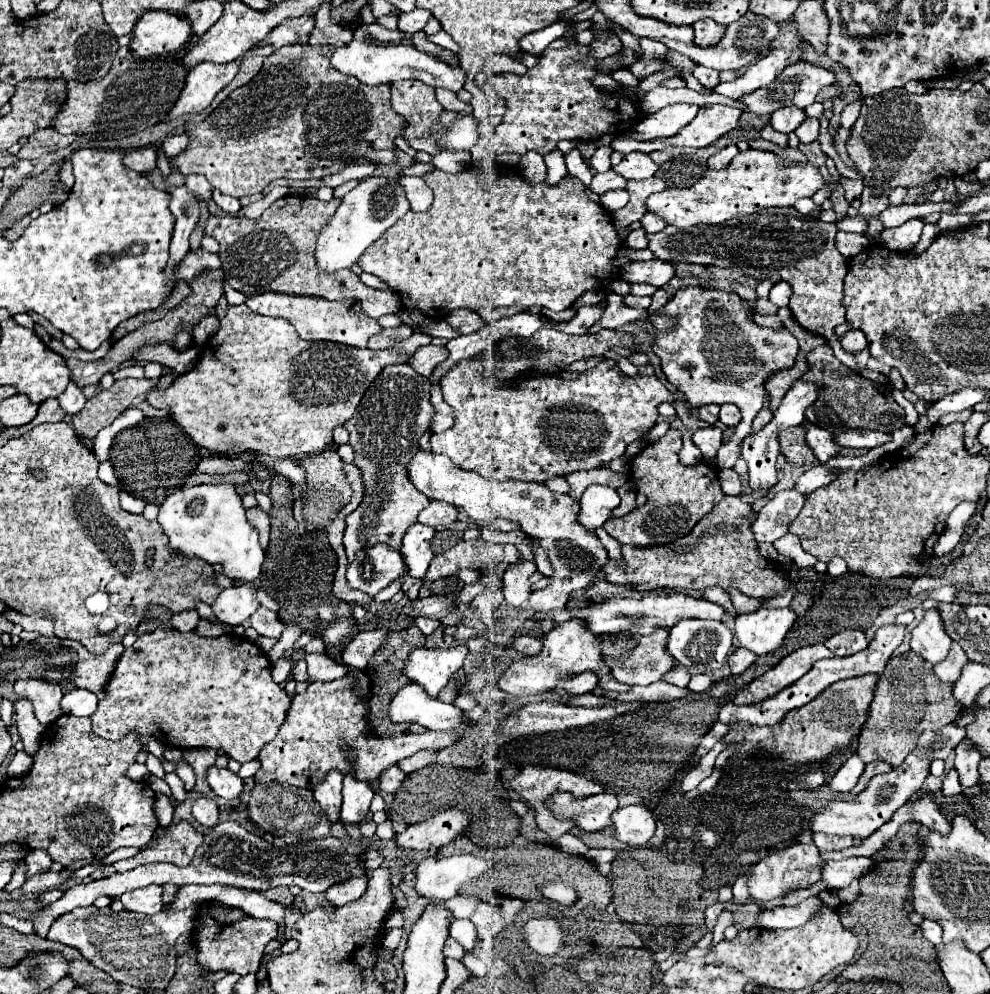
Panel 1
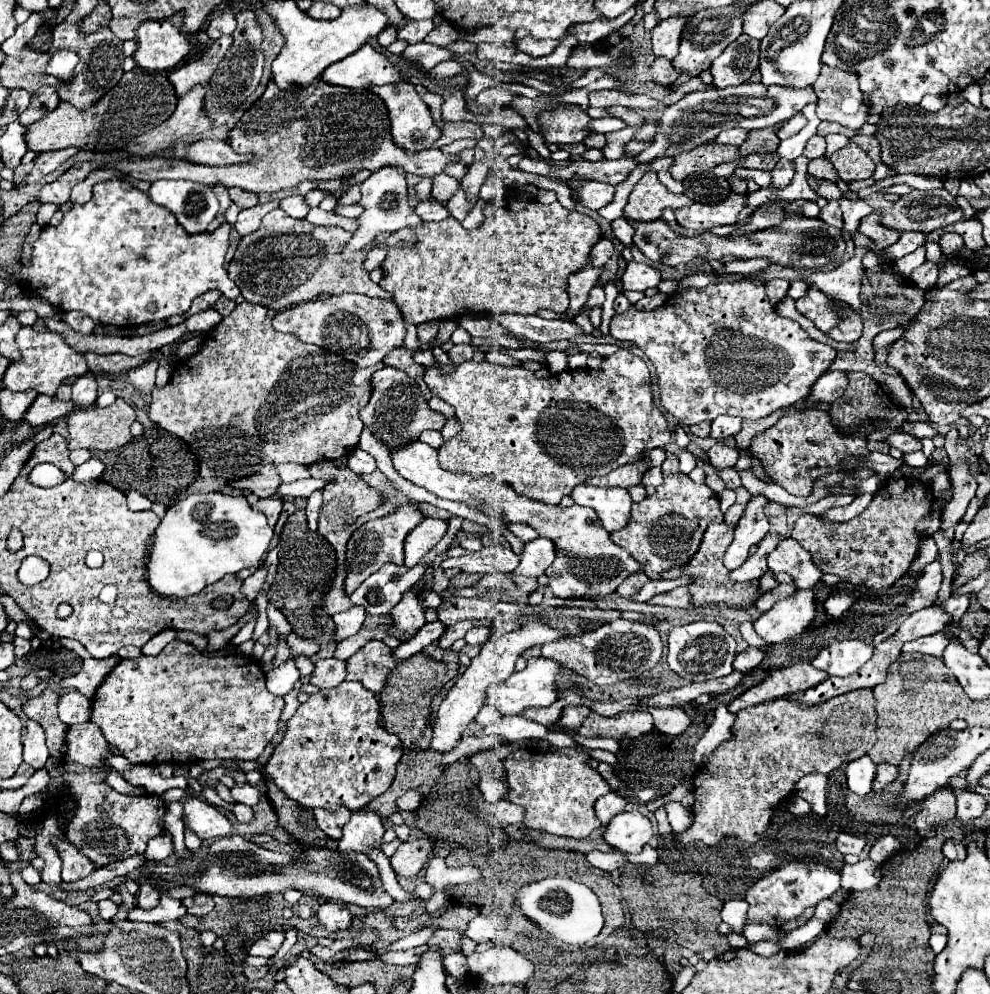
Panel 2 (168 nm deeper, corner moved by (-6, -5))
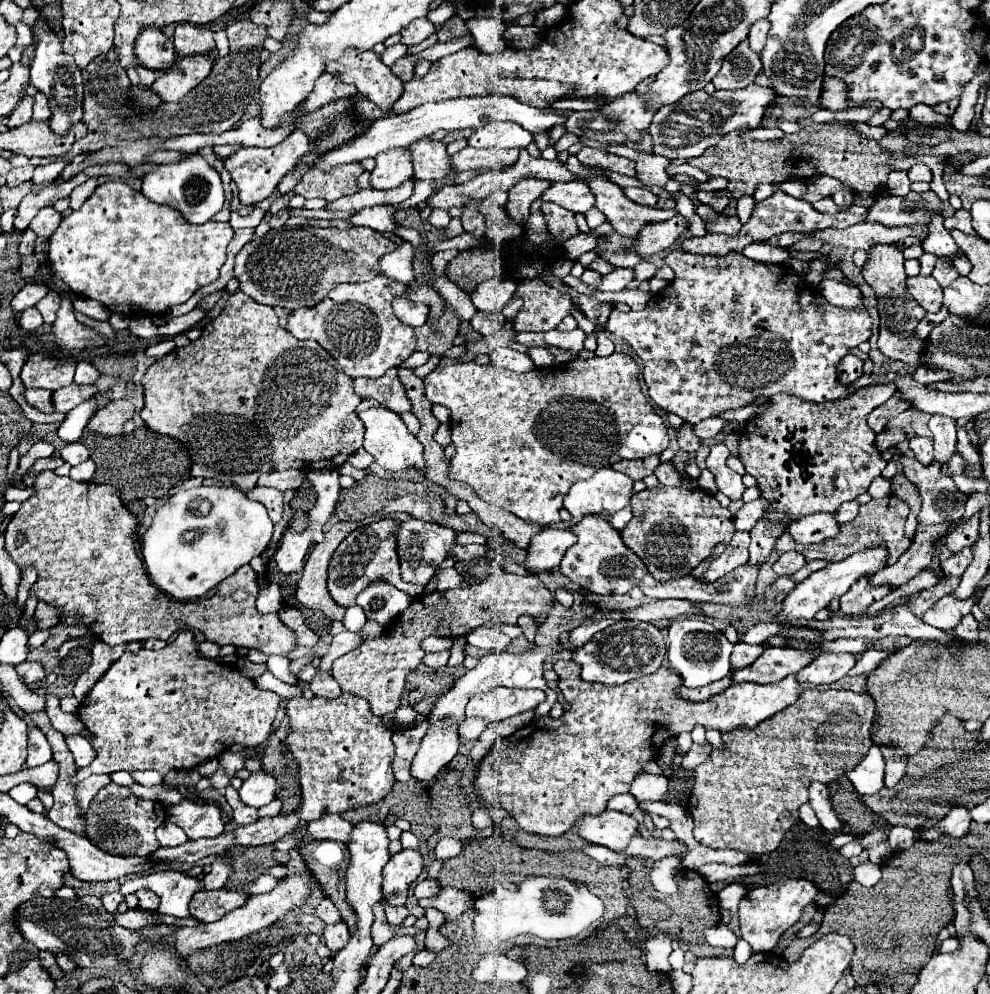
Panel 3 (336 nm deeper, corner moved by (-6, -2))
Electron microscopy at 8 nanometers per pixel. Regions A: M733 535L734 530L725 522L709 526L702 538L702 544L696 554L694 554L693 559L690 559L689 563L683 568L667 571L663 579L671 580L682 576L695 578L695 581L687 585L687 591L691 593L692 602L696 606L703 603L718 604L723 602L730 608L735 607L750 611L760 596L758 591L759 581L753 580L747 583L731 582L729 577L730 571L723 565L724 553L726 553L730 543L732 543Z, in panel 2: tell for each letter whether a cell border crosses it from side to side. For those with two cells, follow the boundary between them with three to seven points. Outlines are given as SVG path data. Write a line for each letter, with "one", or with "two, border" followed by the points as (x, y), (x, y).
A: one

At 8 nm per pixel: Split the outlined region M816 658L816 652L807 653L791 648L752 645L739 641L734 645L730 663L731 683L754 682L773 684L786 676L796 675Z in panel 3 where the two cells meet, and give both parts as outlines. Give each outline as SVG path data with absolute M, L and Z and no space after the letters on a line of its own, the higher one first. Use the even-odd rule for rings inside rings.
M739 641L734 645L731 655L730 663L731 669L746 668L755 662L756 658L762 655L766 645L757 644L752 645Z
M765 647L764 652L746 668L732 670L731 683L754 682L773 684L786 676L796 675L816 658L816 652L807 653L791 648Z

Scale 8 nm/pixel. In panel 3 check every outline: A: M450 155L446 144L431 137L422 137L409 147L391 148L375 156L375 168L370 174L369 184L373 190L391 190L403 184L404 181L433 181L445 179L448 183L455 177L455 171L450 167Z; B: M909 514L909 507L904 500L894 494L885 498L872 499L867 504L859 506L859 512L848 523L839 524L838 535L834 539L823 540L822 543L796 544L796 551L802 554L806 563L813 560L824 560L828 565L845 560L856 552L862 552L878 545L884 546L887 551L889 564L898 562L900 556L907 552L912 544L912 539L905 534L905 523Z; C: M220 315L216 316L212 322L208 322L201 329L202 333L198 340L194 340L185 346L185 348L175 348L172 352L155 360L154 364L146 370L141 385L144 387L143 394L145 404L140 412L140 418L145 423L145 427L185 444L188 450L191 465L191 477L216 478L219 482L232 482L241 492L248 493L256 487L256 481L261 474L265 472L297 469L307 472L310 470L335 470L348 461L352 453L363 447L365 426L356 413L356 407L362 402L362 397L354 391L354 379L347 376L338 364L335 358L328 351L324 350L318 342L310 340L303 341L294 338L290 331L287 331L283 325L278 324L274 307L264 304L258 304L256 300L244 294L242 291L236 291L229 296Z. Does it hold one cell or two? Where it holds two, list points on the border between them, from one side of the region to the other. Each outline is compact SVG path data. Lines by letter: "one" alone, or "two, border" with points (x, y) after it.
A: two, border (409, 147), (411, 163), (413, 178)
B: one
C: one

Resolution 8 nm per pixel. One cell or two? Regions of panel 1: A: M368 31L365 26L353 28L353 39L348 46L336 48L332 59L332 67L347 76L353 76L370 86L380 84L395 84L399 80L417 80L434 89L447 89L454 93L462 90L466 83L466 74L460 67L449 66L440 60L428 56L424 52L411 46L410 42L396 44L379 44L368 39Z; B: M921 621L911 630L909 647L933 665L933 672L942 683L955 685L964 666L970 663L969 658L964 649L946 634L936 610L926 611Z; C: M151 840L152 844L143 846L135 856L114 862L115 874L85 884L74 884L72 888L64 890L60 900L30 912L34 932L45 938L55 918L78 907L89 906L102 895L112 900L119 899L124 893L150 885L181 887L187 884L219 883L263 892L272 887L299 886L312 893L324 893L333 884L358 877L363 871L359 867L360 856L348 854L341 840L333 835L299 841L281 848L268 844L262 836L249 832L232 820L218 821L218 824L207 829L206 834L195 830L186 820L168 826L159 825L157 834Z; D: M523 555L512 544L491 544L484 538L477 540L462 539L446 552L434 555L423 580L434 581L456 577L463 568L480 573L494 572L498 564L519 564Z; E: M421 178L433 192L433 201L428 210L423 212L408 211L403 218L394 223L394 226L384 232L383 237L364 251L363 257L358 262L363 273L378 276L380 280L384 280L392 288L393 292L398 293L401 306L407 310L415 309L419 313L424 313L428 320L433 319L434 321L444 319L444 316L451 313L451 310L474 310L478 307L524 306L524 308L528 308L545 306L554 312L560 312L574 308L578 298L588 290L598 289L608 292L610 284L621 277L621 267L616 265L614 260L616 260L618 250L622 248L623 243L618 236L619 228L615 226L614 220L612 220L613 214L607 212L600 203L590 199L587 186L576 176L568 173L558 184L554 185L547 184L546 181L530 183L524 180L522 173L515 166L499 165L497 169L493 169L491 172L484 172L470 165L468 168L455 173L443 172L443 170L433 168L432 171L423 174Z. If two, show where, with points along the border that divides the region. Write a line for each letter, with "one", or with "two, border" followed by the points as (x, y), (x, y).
A: one
B: two, border (952, 641), (947, 654), (938, 663), (933, 665)
C: two, border (205, 834), (192, 859), (183, 866), (171, 862), (149, 862), (116, 872)
D: one
E: one

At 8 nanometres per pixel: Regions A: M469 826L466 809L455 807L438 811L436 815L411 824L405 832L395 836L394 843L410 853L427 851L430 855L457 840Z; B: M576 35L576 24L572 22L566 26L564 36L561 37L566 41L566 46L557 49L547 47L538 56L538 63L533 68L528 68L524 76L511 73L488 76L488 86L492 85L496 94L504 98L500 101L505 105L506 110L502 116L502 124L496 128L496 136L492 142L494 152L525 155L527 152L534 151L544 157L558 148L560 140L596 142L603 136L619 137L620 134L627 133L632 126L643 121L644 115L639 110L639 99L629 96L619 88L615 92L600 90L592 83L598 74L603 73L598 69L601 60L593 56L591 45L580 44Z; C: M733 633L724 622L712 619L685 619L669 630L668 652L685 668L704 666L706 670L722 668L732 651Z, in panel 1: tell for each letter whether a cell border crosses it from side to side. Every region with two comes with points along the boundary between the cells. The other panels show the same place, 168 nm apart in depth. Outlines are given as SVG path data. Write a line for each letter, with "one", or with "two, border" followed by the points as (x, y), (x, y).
A: one
B: one
C: one

